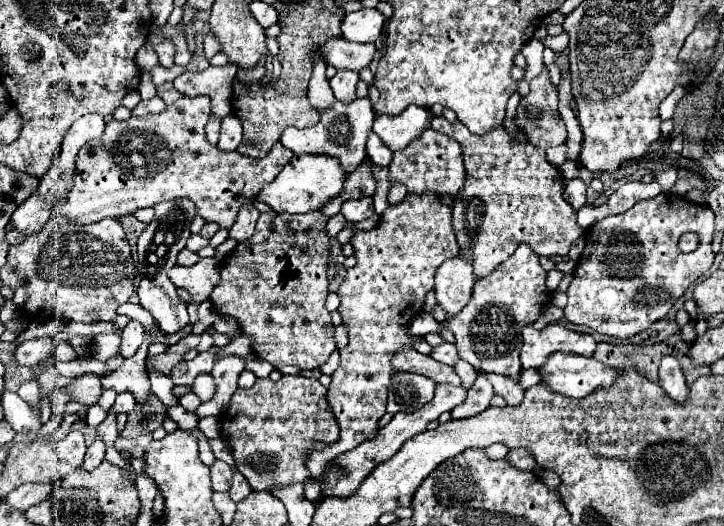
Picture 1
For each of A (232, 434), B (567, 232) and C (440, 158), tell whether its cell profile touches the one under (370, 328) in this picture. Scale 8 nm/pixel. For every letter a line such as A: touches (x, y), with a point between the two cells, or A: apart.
A: touches (332, 417)
B: touches (454, 232)
C: touches (425, 191)

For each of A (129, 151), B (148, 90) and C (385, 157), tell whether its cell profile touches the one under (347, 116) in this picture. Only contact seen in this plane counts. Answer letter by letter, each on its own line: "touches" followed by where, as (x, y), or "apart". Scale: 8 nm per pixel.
A: touches (286, 147)
B: apart
C: touches (365, 146)

